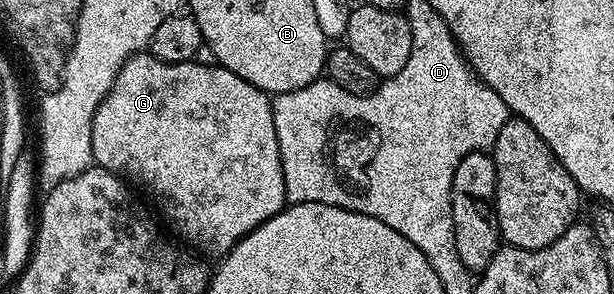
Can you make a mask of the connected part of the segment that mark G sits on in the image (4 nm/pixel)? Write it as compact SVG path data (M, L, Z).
M146 50L139 52L136 56L130 56L128 62L124 62L120 74L116 74L116 82L110 87L110 93L100 102L92 118L92 154L94 155L93 163L97 167L108 169L139 189L142 187L158 203L159 210L174 223L175 230L187 240L185 243L199 253L207 252L207 254L202 253L207 257L227 256L248 233L256 230L256 226L268 222L268 218L275 216L288 204L284 186L284 170L280 162L280 142L276 142L276 122L271 97L261 92L256 86L252 86L252 82L244 82L244 78L232 74L232 70L223 68L219 63L198 65L193 60L179 64L160 62L160 58L151 56Z

